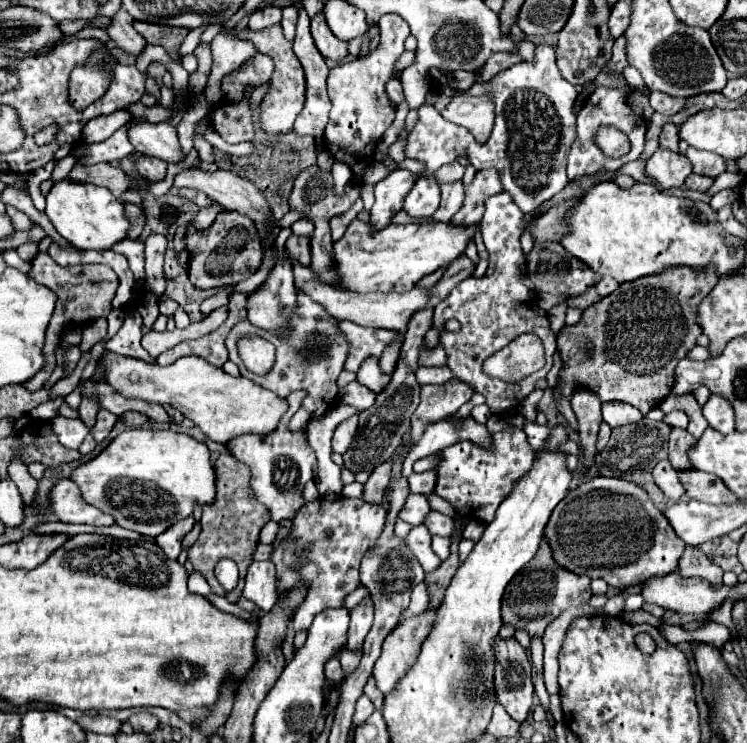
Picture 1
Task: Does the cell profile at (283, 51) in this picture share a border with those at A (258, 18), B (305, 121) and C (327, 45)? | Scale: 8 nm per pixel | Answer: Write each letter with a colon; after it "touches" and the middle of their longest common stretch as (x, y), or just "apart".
A: touches (262, 28)
B: touches (305, 83)
C: apart

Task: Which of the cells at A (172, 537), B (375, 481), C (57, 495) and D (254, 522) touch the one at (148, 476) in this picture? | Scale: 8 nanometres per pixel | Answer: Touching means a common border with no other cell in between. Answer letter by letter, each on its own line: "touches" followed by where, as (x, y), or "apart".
A: touches (171, 526)
B: apart
C: touches (89, 502)
D: touches (215, 487)

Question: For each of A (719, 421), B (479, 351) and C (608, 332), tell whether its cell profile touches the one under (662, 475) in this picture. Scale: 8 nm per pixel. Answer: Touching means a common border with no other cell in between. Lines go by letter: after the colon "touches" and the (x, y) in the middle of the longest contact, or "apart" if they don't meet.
A: apart
B: apart
C: apart

